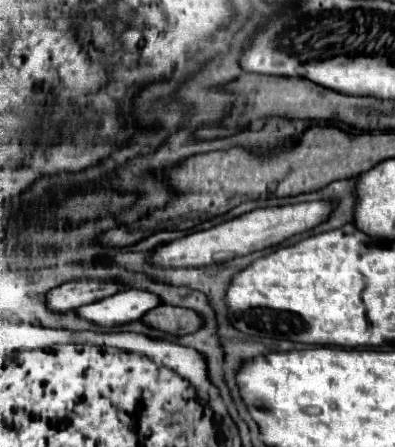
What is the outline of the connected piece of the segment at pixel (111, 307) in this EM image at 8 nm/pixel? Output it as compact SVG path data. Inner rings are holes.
M128 289L106 299L88 303L86 307L76 309L76 315L100 327L118 327L142 319L144 313L148 313L156 305L160 305L160 299L156 295Z

